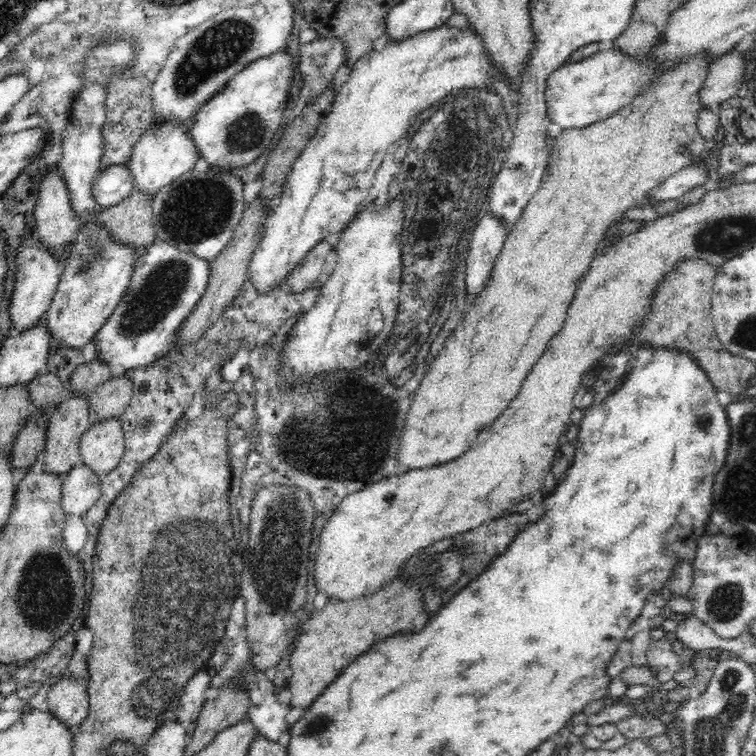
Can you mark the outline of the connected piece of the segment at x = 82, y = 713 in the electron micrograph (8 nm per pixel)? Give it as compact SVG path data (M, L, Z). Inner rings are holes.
M66 675L51 686L43 708L62 719L74 733L89 713L89 694L86 682L77 682L74 675Z

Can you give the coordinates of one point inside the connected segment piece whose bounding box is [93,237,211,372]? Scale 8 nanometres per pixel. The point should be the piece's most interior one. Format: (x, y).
(166, 284)

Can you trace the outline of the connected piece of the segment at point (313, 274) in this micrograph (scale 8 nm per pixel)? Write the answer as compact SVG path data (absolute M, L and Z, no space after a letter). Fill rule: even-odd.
M326 239L319 242L306 254L306 256L297 264L292 272L288 274L285 282L292 292L303 292L310 289L314 284L314 280L320 276L320 272L324 270L324 262L326 256L333 249L333 244L327 242Z

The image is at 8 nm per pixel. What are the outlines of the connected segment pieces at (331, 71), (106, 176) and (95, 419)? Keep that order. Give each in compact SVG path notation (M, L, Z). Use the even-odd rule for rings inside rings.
M315 39L308 44L302 44L298 48L298 72L302 76L302 86L309 88L308 101L312 102L314 98L318 98L326 86L330 86L336 70L340 68L340 64L344 63L344 51L346 44L340 39Z
M126 164L108 166L93 183L95 204L98 209L116 206L132 192L134 186L134 176Z
M124 376L111 378L98 386L89 395L92 423L100 423L112 416L120 418L129 406L133 390L134 383Z

